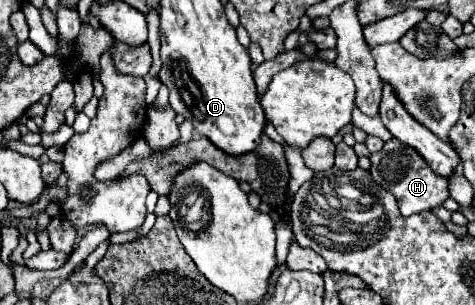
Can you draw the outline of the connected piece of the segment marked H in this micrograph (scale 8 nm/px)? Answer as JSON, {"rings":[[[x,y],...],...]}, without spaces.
{"rings":[[[391,138],[389,142],[385,142],[385,146],[379,152],[371,154],[369,158],[371,158],[369,172],[371,172],[373,180],[397,198],[399,210],[405,218],[415,212],[433,210],[435,206],[441,206],[449,198],[447,180],[443,176],[437,176],[429,168],[429,164],[425,164],[425,160],[421,160],[421,156],[417,156],[417,152],[413,152],[413,148],[409,148],[407,144],[401,144],[397,138]]]}

